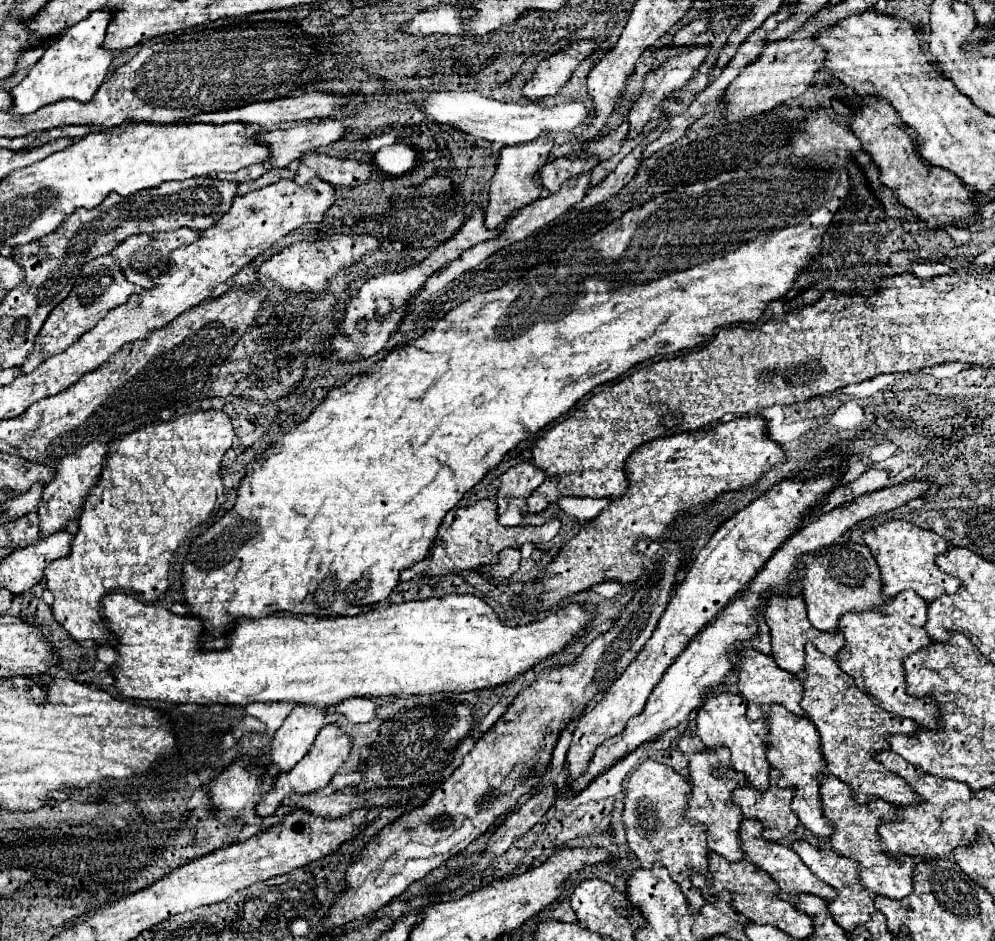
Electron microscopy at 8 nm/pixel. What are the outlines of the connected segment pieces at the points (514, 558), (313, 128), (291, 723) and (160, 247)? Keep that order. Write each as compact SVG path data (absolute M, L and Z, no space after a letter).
M504 548L500 552L500 560L492 566L486 566L486 576L500 580L500 578L510 578L518 570L520 562L520 550L516 548Z
M326 118L320 122L304 122L286 130L262 132L260 142L272 148L274 168L284 168L292 160L302 158L306 152L316 152L318 148L330 146L344 138L348 128L338 118Z
M296 706L282 722L272 740L272 762L282 772L288 772L306 756L316 740L316 734L324 726L324 718L326 710L322 708Z
M180 228L174 232L164 232L164 234L138 234L138 236L126 238L116 250L112 250L112 256L116 258L116 264L122 268L128 282L140 288L152 288L154 280L166 270L166 260L170 258L168 254L184 244L192 244L198 236L200 232L188 230L188 228Z

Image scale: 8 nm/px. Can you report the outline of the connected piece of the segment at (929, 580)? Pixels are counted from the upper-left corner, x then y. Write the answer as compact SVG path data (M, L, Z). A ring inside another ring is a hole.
M894 520L864 532L862 538L880 566L884 596L888 600L896 598L896 594L902 590L914 590L926 602L932 602L944 594L956 594L956 590L960 590L960 580L940 572L936 566L936 558L948 550L948 542L942 536L922 530L910 522Z

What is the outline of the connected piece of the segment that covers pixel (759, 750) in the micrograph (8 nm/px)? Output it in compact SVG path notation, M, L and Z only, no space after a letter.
M728 692L708 694L704 704L698 710L696 724L698 724L698 734L708 750L718 750L720 746L728 748L732 752L734 770L740 774L746 774L746 780L754 788L760 788L760 792L764 792L768 788L768 778L770 778L770 764L766 758L768 726L764 720L760 720L760 722L748 720L746 702L742 696L734 696Z

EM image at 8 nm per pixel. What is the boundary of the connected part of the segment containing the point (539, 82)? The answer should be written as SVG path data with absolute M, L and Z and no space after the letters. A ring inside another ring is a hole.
M582 40L542 60L536 74L526 82L522 94L530 100L544 98L544 96L556 96L558 90L568 82L572 70L594 50L596 50L594 42Z

